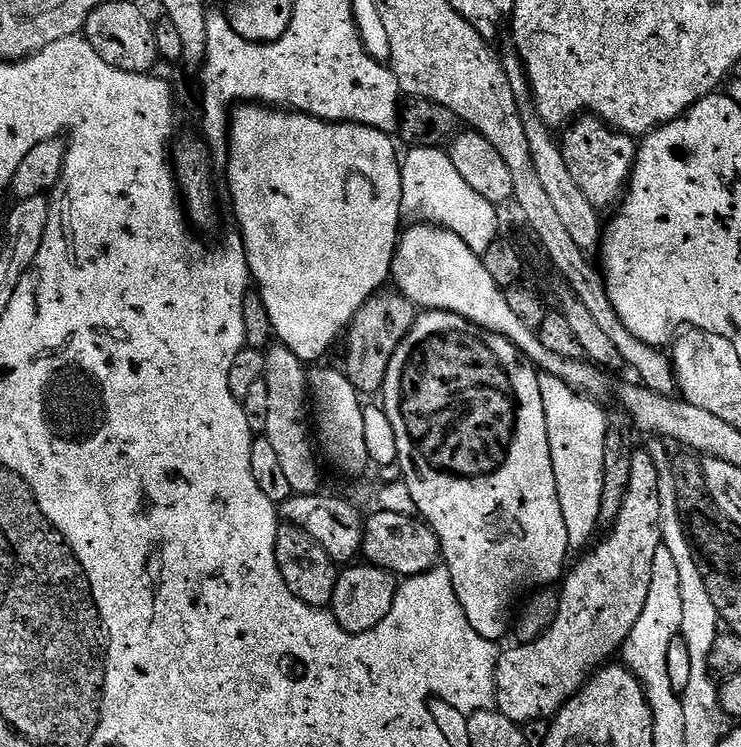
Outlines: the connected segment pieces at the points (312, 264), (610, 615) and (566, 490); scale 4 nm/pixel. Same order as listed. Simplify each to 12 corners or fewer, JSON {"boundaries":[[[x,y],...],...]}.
{"boundaries":[[[244,102],[228,192],[275,339],[312,366],[389,283],[380,128]],[[646,450],[558,618],[501,651],[496,708],[555,717],[623,649],[662,545]],[[541,375],[568,547],[598,529],[609,413]]]}

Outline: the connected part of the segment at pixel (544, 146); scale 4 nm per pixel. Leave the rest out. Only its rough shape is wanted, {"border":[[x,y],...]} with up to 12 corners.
{"border":[[515,47],[502,52],[530,158],[546,195],[583,250],[602,232],[557,137],[534,111]]}

